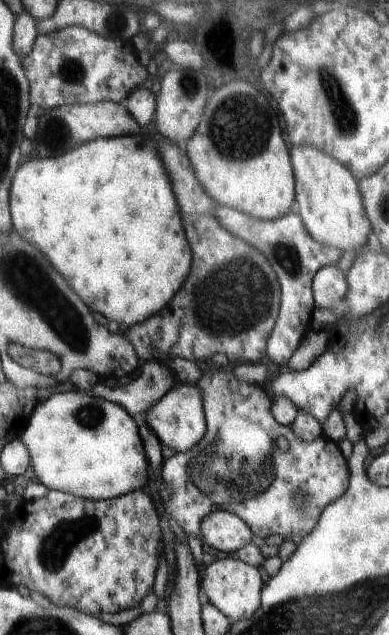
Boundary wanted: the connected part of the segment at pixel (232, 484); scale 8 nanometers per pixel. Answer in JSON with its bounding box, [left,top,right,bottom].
[161,367,352,540]

